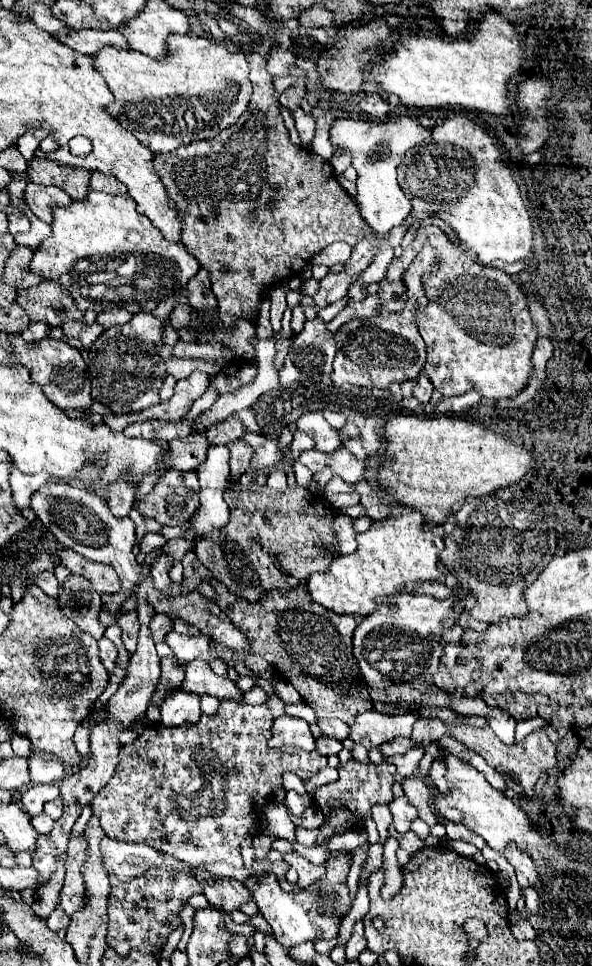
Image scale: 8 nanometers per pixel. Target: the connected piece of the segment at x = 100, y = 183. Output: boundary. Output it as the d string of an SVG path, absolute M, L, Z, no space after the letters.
M93 171L91 173L89 187L97 189L97 191L109 191L109 193L127 193L127 187L121 181L113 179L113 177L107 177L101 171Z

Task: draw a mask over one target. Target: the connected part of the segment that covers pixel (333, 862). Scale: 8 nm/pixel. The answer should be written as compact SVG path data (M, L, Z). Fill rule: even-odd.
M327 851L329 857L325 861L327 873L321 883L315 883L313 887L305 887L297 893L285 893L275 875L269 873L257 881L253 899L259 905L259 911L267 919L267 923L273 929L275 939L283 947L293 947L305 941L313 941L317 937L321 939L335 939L341 919L347 915L347 909L351 909L351 897L347 889L347 873L351 865L351 851Z

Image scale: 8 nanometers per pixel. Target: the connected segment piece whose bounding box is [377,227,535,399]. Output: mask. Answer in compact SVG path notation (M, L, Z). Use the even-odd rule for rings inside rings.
M439 227L437 239L429 239L427 231L419 229L415 241L403 249L399 257L393 257L385 277L379 281L377 297L381 313L403 311L407 303L403 273L425 243L433 245L437 251L437 271L425 275L423 283L429 303L415 311L417 329L427 345L427 377L445 397L463 395L471 389L487 399L517 395L531 377L531 353L535 347L535 329L527 307L527 295L521 285L501 269L473 261L473 257L453 245Z

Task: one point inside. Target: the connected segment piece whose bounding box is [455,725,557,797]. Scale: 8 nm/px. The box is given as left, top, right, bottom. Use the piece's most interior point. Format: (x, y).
(527, 760)

